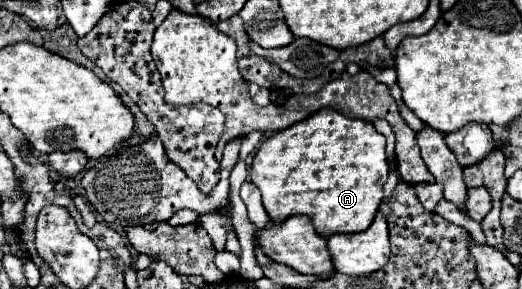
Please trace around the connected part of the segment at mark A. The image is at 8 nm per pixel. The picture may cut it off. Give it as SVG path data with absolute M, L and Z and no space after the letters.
M319 109L319 113L313 113L311 117L307 117L307 121L299 121L295 123L293 127L287 127L279 133L273 133L269 139L265 139L261 143L261 147L257 149L255 157L253 157L253 163L251 163L251 183L259 187L261 195L263 195L263 205L271 217L271 221L285 221L287 217L293 217L293 215L307 215L315 227L315 231L323 237L331 237L331 235L337 235L337 233L361 233L363 229L367 229L379 209L379 203L383 199L383 185L389 177L389 169L387 169L387 155L385 155L385 137L381 133L375 131L375 127L369 123L369 121L363 121L363 119L349 119L341 113L335 113L333 109Z

